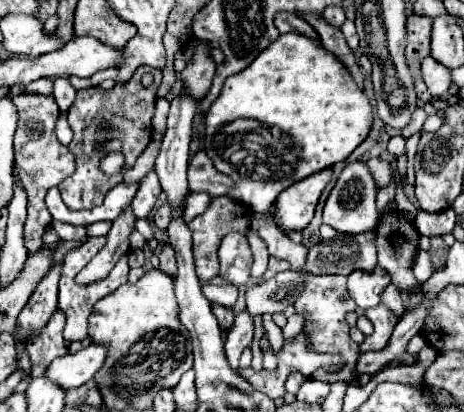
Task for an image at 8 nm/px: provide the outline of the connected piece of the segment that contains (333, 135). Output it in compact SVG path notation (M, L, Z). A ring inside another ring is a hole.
M285 33L263 49L243 73L225 79L217 101L213 101L205 115L203 145L215 167L235 181L237 189L229 195L249 205L253 211L263 213L275 203L277 195L295 181L347 159L367 137L371 123L371 103L341 61L311 39L297 33Z

